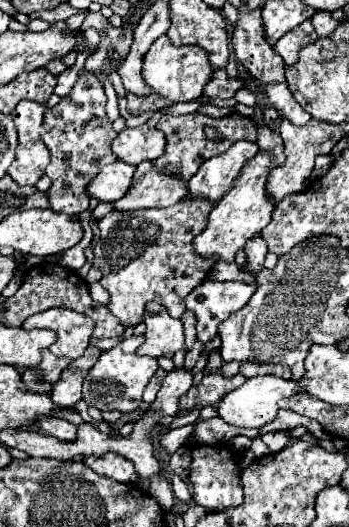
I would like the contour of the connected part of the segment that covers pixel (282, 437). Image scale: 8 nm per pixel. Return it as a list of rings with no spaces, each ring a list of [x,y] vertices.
[[[287,431],[265,433],[265,435],[261,435],[261,441],[269,447],[271,453],[277,453],[277,451],[281,451],[281,449],[287,445],[287,441],[289,441],[289,433],[287,433]]]

